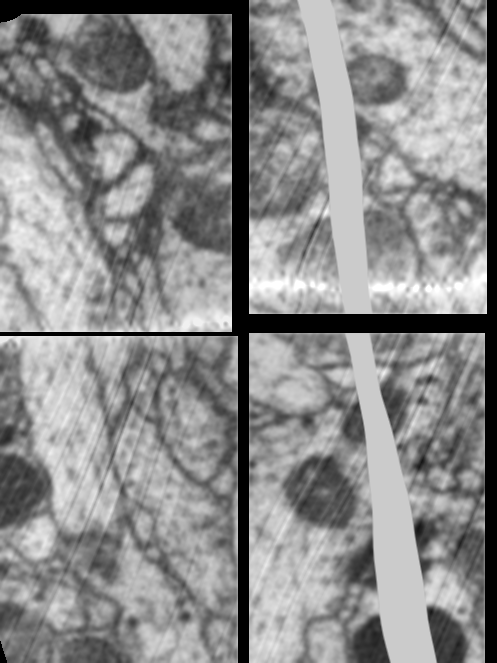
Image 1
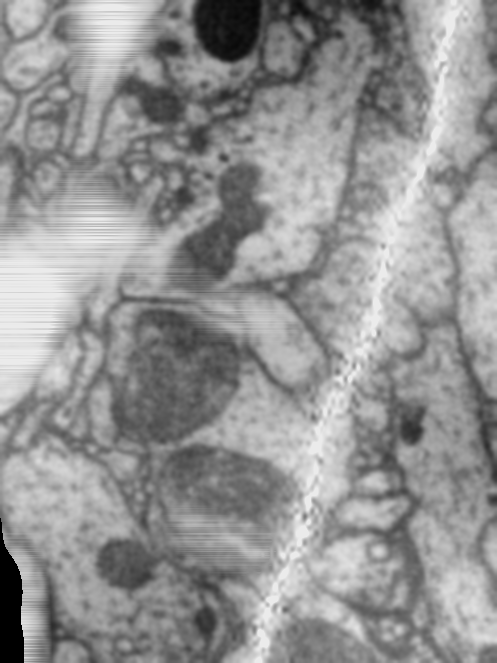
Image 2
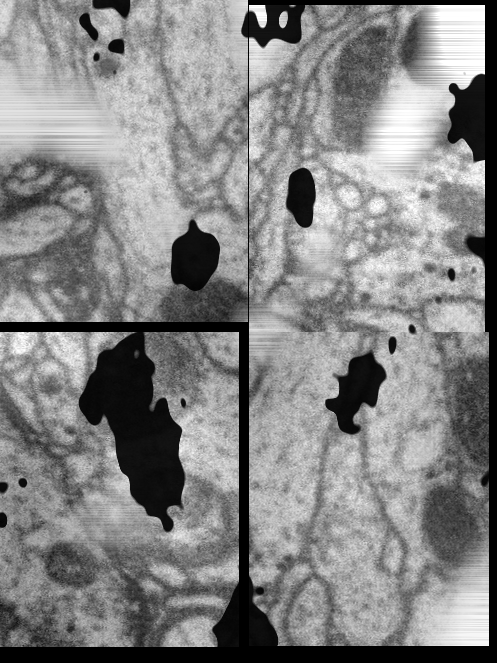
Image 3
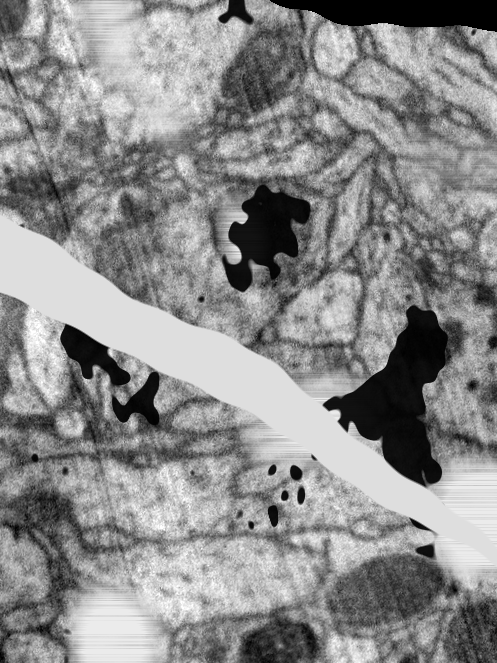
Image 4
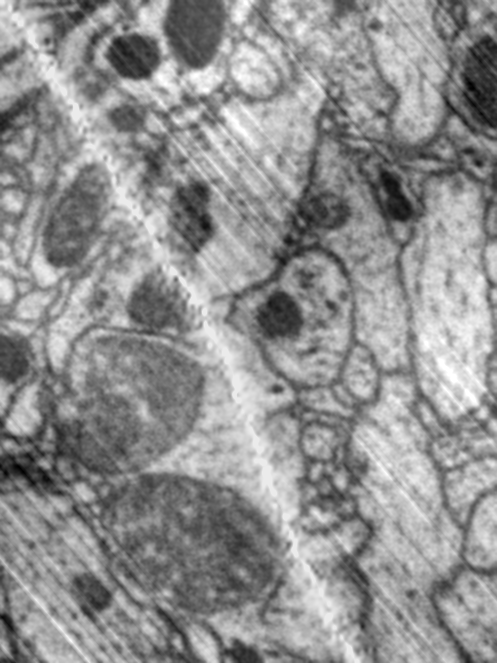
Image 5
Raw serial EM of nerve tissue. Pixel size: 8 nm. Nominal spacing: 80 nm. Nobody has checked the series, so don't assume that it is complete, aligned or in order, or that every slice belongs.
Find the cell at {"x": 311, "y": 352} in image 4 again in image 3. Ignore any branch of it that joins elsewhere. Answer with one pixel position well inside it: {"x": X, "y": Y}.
{"x": 32, "y": 53}

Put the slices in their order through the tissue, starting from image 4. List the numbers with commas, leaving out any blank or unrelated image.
4, 3, 1, 2, 5

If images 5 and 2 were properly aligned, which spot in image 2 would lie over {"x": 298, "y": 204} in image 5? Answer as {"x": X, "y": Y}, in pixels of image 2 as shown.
{"x": 337, "y": 190}

